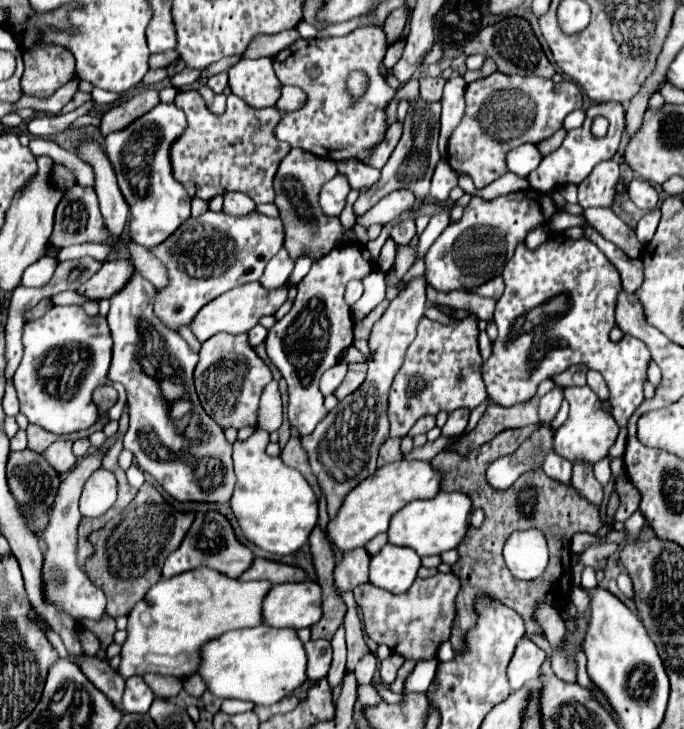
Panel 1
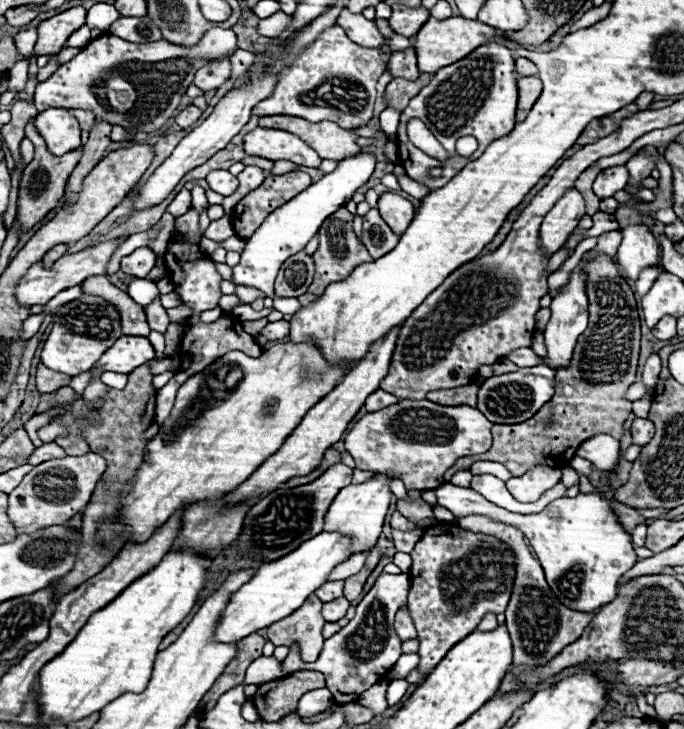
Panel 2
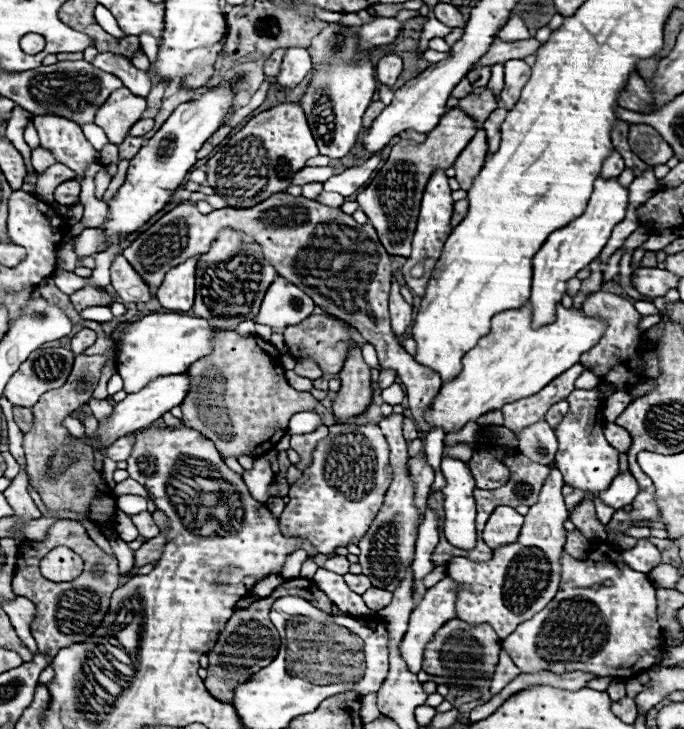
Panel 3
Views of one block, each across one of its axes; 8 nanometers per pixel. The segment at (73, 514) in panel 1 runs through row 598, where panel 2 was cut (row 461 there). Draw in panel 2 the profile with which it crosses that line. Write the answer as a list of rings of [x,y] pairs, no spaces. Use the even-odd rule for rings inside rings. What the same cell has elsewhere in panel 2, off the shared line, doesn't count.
[[[88,452],[84,456],[66,456],[60,460],[48,460],[38,464],[24,476],[20,486],[8,494],[8,518],[18,534],[38,532],[52,524],[64,524],[88,504],[100,476],[106,470],[106,460],[100,454]]]

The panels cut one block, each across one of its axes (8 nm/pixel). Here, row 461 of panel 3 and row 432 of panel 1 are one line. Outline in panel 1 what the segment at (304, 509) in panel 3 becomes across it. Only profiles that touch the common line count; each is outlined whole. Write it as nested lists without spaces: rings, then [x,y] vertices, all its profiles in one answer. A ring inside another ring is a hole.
[[[416,276],[408,282],[406,288],[398,292],[398,296],[390,302],[384,316],[374,324],[370,334],[372,356],[368,360],[368,376],[364,384],[344,400],[338,402],[334,410],[316,426],[316,430],[308,436],[302,436],[302,446],[308,452],[310,466],[314,476],[318,478],[320,488],[328,500],[328,516],[336,516],[340,510],[344,496],[356,488],[362,480],[372,476],[376,470],[376,458],[380,446],[388,438],[388,390],[390,384],[404,362],[404,352],[408,344],[416,336],[418,320],[426,310],[426,276]]]

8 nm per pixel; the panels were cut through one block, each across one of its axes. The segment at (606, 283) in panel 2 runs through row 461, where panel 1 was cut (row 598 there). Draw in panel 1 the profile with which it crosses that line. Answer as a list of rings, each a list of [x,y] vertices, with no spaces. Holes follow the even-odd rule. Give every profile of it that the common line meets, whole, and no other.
[[[534,426],[504,430],[504,432],[496,434],[496,438],[492,438],[488,444],[482,444],[480,448],[474,448],[472,452],[468,452],[468,456],[460,456],[458,452],[444,450],[432,460],[432,466],[436,470],[440,470],[444,476],[444,480],[442,480],[444,492],[460,490],[472,498],[472,508],[482,508],[486,512],[486,520],[482,524],[484,528],[478,528],[478,530],[470,528],[470,532],[466,534],[466,538],[458,546],[460,558],[452,566],[452,574],[456,574],[462,580],[462,590],[456,598],[458,616],[456,616],[456,624],[452,628],[452,638],[450,638],[456,654],[464,652],[466,634],[476,626],[474,604],[476,604],[476,598],[480,598],[480,596],[500,600],[500,604],[518,612],[526,624],[524,638],[532,638],[534,634],[542,634],[542,628],[534,620],[536,604],[550,604],[558,612],[564,612],[570,604],[570,592],[572,592],[570,540],[572,540],[572,536],[576,532],[596,534],[596,530],[602,528],[600,510],[596,506],[592,506],[584,498],[580,498],[574,488],[564,486],[556,480],[550,480],[542,470],[524,474],[504,492],[492,488],[486,482],[486,468],[494,460],[498,460],[500,456],[512,454],[516,450],[516,446],[524,438],[530,436],[532,430],[534,430]],[[530,528],[538,528],[540,532],[544,532],[546,542],[548,542],[548,550],[550,550],[550,562],[540,578],[518,580],[508,572],[508,568],[504,564],[502,546],[510,538],[512,532],[530,530]]]

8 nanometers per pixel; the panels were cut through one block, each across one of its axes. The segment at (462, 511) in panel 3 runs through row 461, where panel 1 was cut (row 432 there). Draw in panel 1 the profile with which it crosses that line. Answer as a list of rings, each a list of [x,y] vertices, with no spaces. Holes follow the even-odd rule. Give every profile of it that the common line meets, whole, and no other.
[[[458,408],[456,412],[450,412],[446,424],[442,426],[442,436],[458,436],[464,432],[466,424],[470,418],[470,410],[468,408]]]

